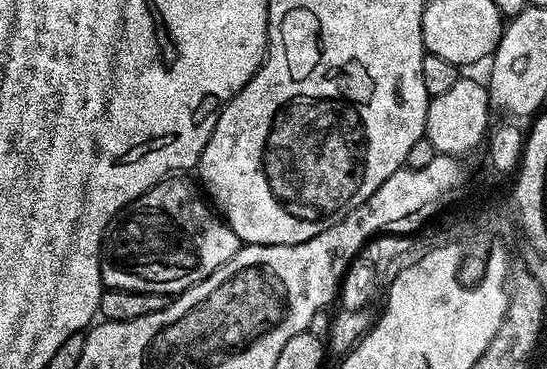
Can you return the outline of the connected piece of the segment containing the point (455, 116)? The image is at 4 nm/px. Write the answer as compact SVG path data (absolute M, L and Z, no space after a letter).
M459 78L455 86L450 86L444 94L430 99L424 139L429 140L440 155L465 158L468 152L475 151L480 144L482 147L491 128L489 112L491 105L488 87L482 81L480 84L477 80Z

